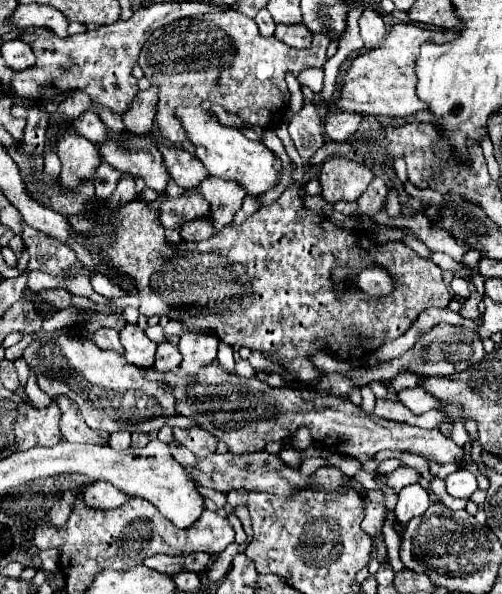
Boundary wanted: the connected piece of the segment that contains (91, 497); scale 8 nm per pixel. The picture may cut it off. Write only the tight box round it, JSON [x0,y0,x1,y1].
[83,480,131,510]

